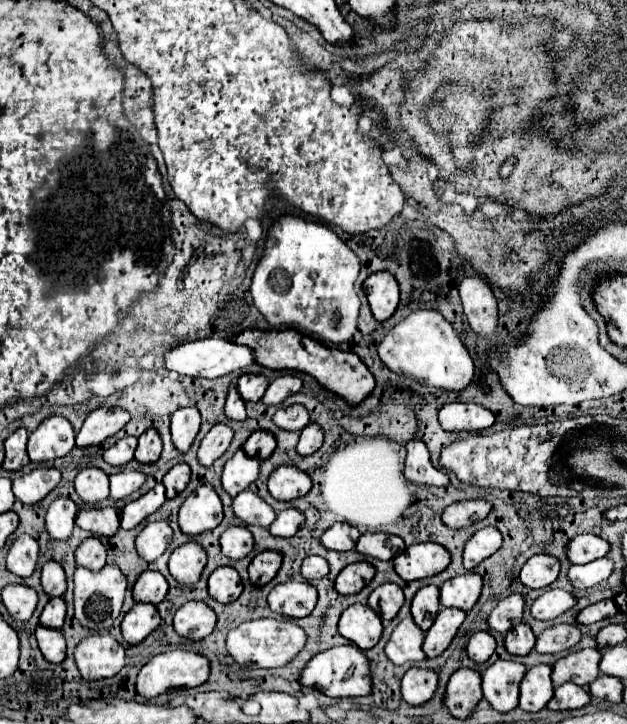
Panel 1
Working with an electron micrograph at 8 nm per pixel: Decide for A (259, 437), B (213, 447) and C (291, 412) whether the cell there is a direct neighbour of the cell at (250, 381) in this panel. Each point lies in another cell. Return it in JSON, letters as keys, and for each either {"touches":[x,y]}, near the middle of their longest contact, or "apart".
{"A":"apart","B":"apart","C":"apart"}

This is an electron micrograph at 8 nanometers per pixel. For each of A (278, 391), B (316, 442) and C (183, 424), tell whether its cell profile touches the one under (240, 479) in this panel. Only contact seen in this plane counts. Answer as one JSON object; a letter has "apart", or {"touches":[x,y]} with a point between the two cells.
{"A":"apart","B":"apart","C":"apart"}

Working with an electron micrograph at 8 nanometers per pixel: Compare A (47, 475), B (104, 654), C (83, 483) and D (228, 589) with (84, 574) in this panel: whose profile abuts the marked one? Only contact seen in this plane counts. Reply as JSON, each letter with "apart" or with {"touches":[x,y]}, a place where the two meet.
{"A":"apart","B":{"touches":[99,633]},"C":"apart","D":"apart"}

